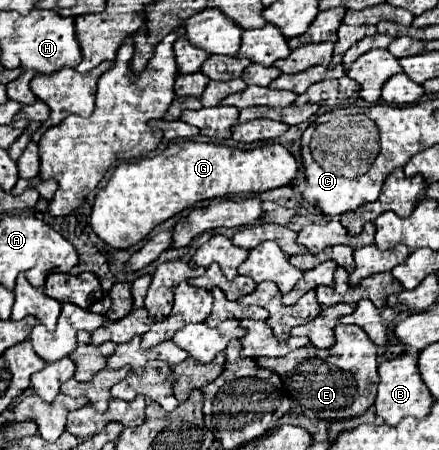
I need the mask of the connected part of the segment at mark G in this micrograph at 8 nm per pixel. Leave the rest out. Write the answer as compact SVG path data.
M175 142L153 158L123 162L109 184L97 194L91 228L111 248L129 248L141 242L157 224L191 208L195 202L229 194L267 192L287 186L297 176L297 162L281 144L237 150L221 144Z

